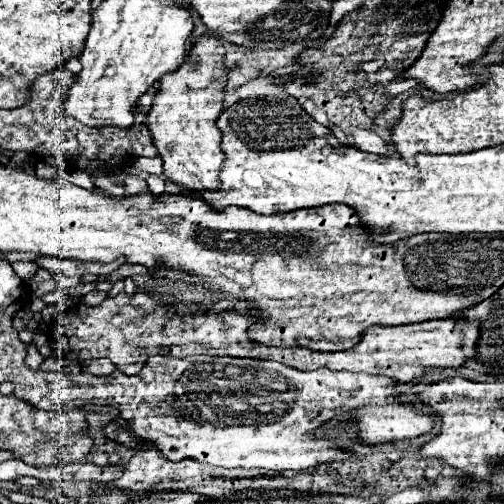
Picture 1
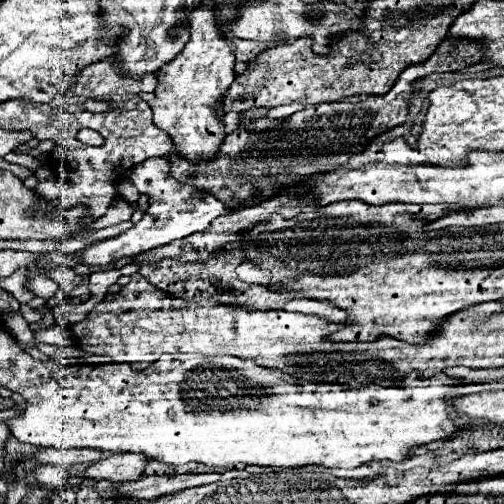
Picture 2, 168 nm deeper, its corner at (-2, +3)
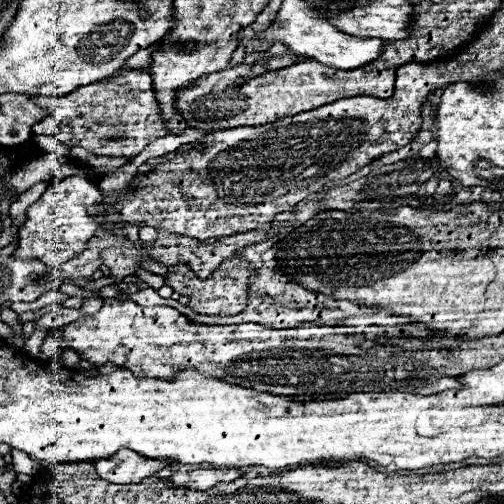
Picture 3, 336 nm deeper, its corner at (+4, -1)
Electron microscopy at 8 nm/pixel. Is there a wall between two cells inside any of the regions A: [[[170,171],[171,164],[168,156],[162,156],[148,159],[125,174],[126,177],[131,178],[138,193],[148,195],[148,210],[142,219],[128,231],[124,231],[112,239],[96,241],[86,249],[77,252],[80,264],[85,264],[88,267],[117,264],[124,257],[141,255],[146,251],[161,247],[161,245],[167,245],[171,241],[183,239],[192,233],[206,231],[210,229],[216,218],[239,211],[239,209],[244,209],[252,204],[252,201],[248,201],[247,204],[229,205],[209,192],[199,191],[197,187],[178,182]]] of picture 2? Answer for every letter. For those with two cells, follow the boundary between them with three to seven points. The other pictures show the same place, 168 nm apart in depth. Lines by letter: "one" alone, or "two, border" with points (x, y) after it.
A: one

